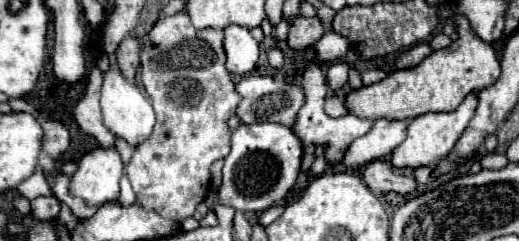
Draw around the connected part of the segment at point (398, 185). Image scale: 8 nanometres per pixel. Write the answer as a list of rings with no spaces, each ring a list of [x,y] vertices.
[[[373,160],[367,164],[363,172],[365,184],[377,192],[377,194],[387,194],[387,192],[397,192],[397,194],[413,194],[417,192],[417,180],[411,176],[403,174],[393,174],[391,164],[383,160]]]

